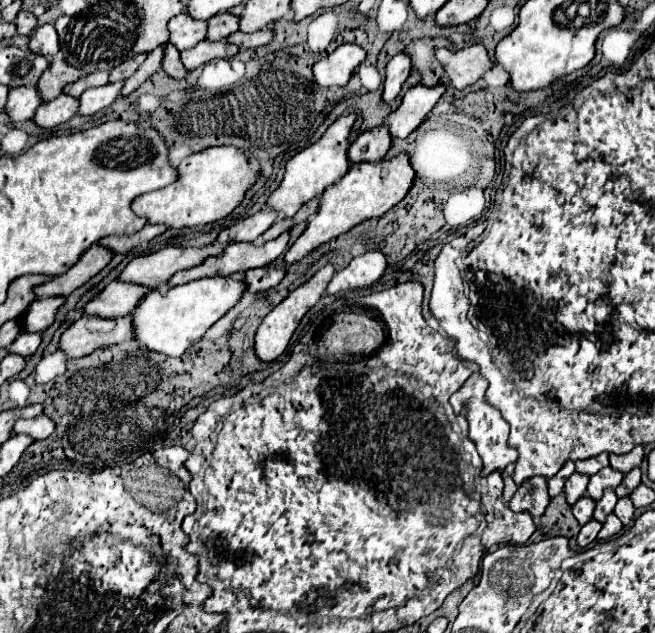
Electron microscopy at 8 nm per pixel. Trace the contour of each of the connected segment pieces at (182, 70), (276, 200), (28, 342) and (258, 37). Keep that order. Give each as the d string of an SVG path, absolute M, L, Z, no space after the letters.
M172 43L166 45L166 51L164 51L164 65L162 65L162 69L164 69L170 77L174 77L174 79L184 79L184 77L188 75L188 69L186 69L184 63L180 61L180 51L178 51Z
M346 113L346 115L338 117L314 145L302 149L300 153L296 153L294 157L290 157L286 161L286 173L282 177L282 183L268 195L266 209L282 213L284 219L290 219L306 201L320 197L330 185L334 185L338 179L342 179L346 175L346 171L350 167L350 163L346 159L346 151L348 151L346 137L354 125L354 119L356 119L354 113Z
M22 331L20 337L16 337L16 341L12 343L10 351L20 355L20 357L30 357L40 345L40 333L26 333Z
M262 29L262 31L256 31L256 33L232 33L228 37L230 43L236 43L238 47L260 47L260 45L266 45L270 43L274 37L274 31L272 29Z

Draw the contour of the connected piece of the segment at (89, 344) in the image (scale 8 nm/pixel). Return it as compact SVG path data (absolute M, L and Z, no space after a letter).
M88 315L62 333L60 349L68 357L84 357L98 347L106 347L130 339L134 337L132 337L132 325L128 317L98 319Z

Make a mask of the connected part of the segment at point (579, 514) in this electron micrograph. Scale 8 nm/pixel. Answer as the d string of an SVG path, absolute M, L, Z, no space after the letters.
M582 495L582 497L574 503L572 511L574 511L574 517L580 521L580 525L584 525L588 519L592 519L594 505L596 505L596 501L592 501L592 497L588 497L588 495Z

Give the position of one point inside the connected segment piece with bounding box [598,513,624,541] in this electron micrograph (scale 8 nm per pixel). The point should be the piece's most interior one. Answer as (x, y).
(613, 526)

